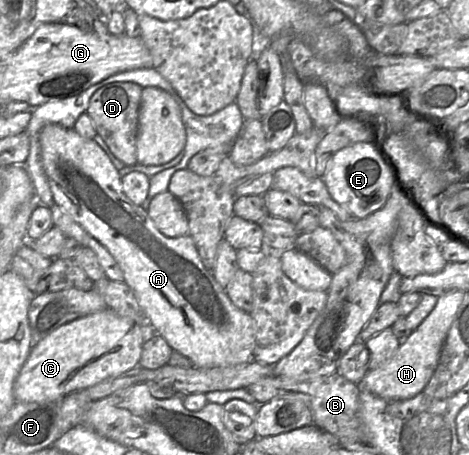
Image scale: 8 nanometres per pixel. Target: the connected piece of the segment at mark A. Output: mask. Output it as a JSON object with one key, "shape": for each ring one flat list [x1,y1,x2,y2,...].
{"shape":[[48,124,40,132,39,143,54,203,107,249,121,268,124,283,134,293,151,325,172,349,187,357,197,368,235,366,252,361,256,345,254,320,233,304,225,289,205,267,193,238,189,234,175,238,163,235,147,211,125,195,119,172,94,139,80,136,73,128]]}

